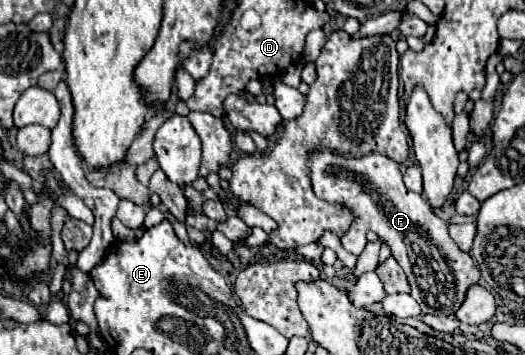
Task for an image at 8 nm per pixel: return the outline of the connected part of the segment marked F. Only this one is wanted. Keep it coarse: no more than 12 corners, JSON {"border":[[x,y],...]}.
{"border":[[310,154],[318,198],[376,232],[422,314],[448,316],[480,282],[470,254],[382,154]]}

